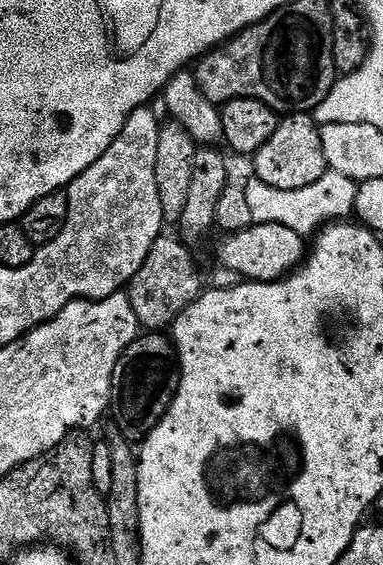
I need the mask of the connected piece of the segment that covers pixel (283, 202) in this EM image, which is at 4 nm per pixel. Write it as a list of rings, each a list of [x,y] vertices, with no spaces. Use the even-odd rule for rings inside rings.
[[[329,169],[316,183],[297,191],[280,191],[255,177],[249,180],[248,183],[245,182],[244,188],[255,224],[279,223],[303,237],[313,236],[326,225],[349,218],[353,214],[359,186],[346,175]]]

